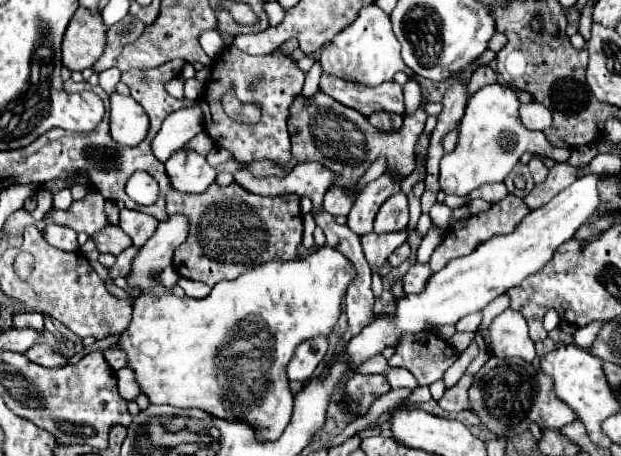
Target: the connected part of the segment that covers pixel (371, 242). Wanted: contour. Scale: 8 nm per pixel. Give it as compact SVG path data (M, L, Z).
M390 232L390 234L364 234L360 238L364 256L372 266L372 292L378 298L384 290L384 280L380 276L380 268L386 264L388 256L406 242L406 232Z

